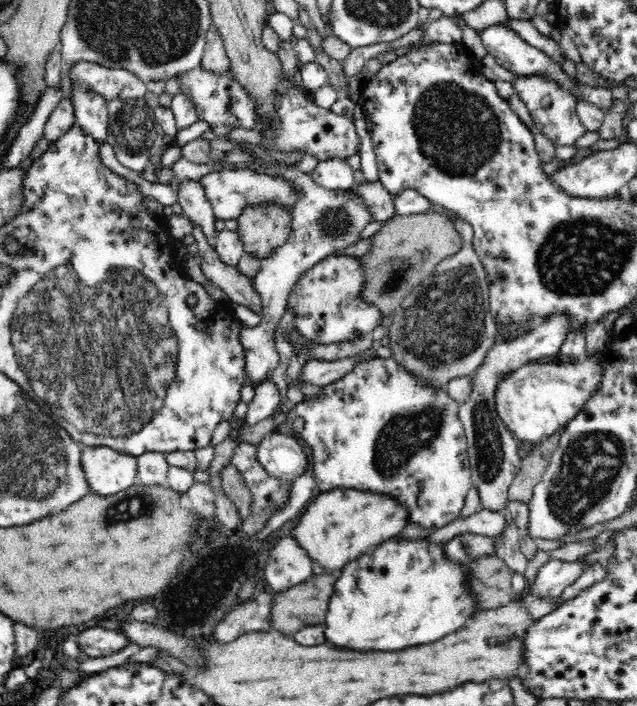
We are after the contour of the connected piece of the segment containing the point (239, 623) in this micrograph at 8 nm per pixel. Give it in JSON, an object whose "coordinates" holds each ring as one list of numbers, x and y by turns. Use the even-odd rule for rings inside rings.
{"coordinates":[[264,592,252,601,236,603,214,627,212,639,228,642,242,632,272,629,271,593]]}

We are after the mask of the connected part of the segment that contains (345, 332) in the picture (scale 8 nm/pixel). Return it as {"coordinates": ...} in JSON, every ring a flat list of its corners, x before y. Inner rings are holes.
{"coordinates":[[331,254,306,269,287,294,295,332,320,344,334,344,362,338,382,323,382,311,365,299,366,268,359,257]]}

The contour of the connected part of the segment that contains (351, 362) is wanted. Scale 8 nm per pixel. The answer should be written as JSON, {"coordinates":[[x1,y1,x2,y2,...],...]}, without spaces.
{"coordinates":[[372,346,354,356,334,362,318,362,310,360,303,368,299,379,308,381,316,386,324,386,352,372,360,363,378,356,378,350]]}

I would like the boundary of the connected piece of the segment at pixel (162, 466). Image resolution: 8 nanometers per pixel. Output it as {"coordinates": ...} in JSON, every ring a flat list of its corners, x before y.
{"coordinates":[[146,452,137,457,137,481,142,486,169,487,169,465,164,454]]}

